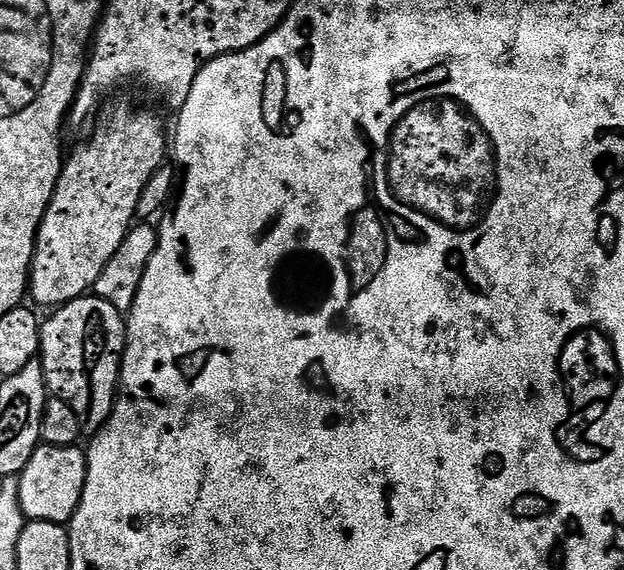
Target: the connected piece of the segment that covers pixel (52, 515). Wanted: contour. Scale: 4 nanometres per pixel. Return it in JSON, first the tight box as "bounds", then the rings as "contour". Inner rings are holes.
{"bounds":[18,444,88,526],"contour":[[[39,444],[30,463],[18,474],[20,481],[20,512],[28,521],[45,521],[55,525],[67,526],[78,511],[82,491],[86,487],[88,454],[79,444],[58,447]]]}

